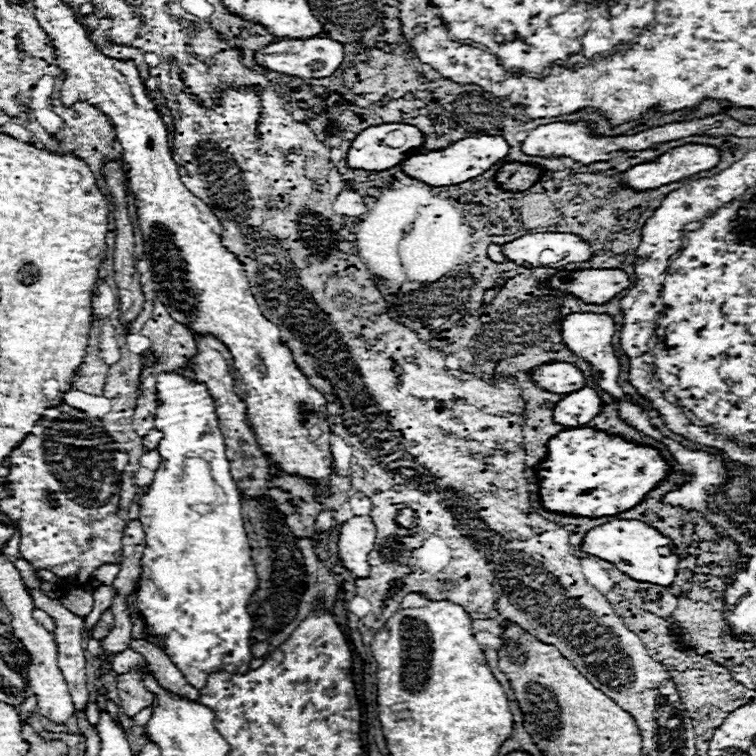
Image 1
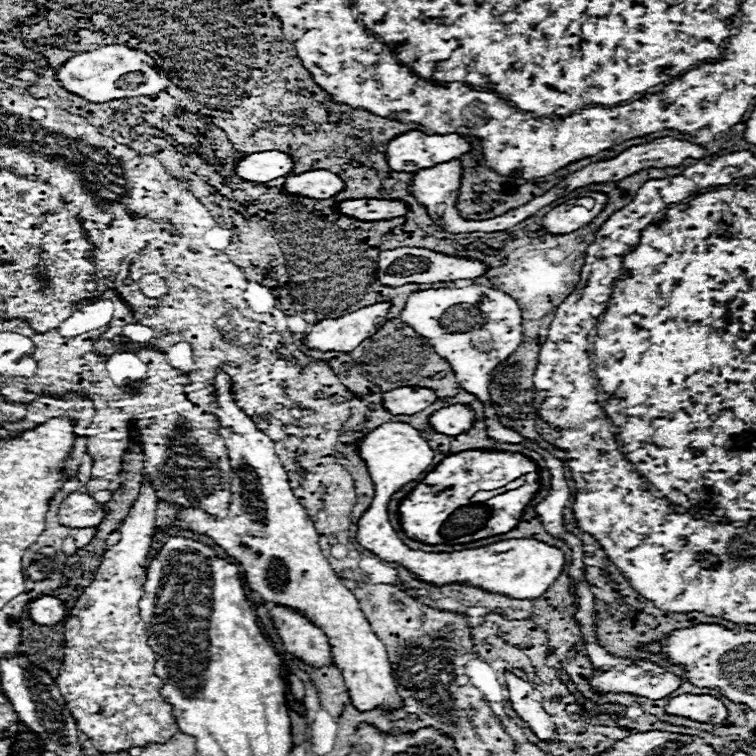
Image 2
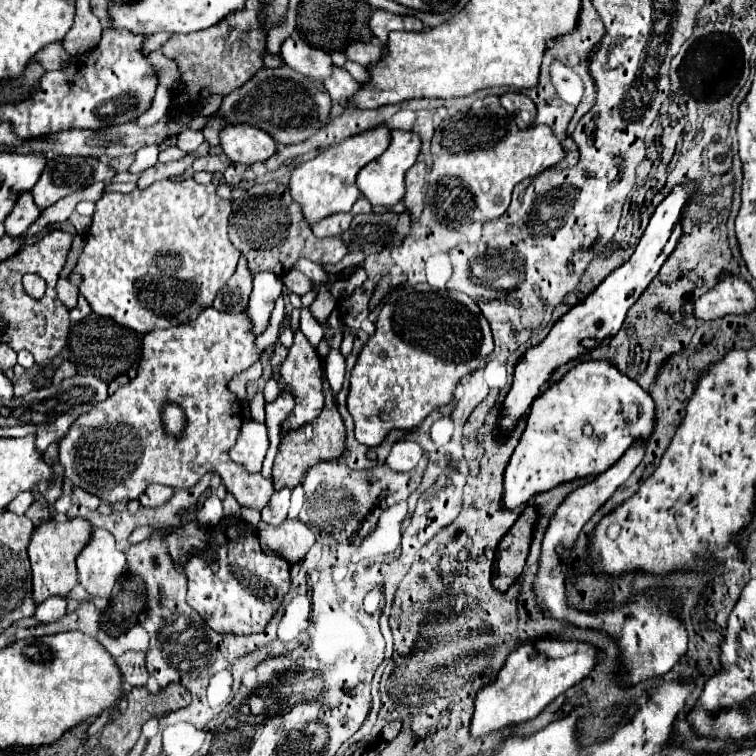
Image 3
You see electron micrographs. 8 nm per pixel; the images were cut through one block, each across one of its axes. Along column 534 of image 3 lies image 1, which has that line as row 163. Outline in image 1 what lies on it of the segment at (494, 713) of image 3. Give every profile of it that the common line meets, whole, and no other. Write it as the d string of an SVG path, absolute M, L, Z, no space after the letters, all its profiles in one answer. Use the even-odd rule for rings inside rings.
M688 144L688 146L680 146L680 148L672 148L668 150L666 154L658 156L656 160L652 162L642 162L642 164L636 164L632 168L628 168L624 174L622 174L622 182L626 188L632 188L632 190L652 190L652 188L660 188L664 184L670 184L670 182L678 182L682 178L688 178L688 176L694 176L702 170L710 170L718 164L720 160L720 152L718 148L714 146L704 146L704 144Z

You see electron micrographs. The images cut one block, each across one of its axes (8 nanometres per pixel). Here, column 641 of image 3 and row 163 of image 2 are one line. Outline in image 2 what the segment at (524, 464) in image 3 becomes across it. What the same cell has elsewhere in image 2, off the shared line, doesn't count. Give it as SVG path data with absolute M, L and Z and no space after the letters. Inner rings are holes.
M410 130L392 138L386 146L386 162L394 172L410 172L432 168L468 154L472 144L460 134L424 134Z

